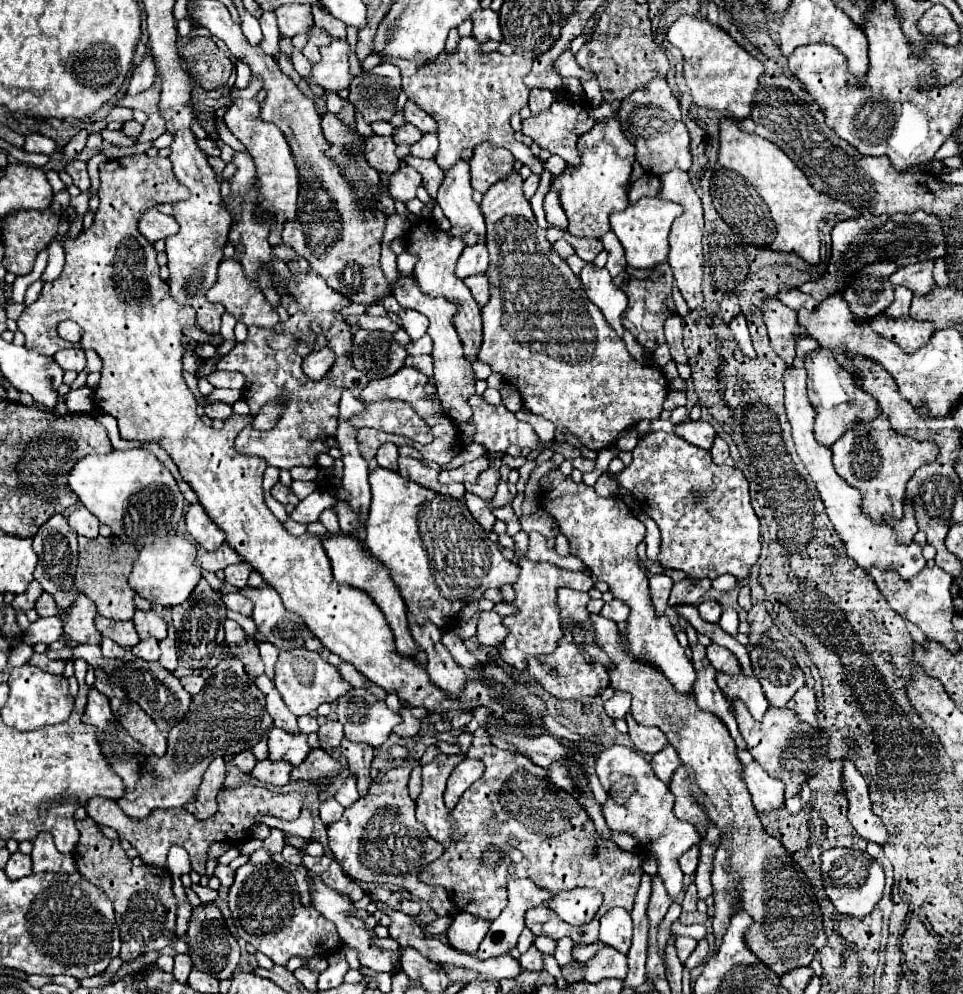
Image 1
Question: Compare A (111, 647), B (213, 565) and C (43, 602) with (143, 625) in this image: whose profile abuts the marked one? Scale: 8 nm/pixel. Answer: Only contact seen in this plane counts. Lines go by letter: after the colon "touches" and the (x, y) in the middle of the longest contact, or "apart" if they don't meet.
A: apart
B: apart
C: apart

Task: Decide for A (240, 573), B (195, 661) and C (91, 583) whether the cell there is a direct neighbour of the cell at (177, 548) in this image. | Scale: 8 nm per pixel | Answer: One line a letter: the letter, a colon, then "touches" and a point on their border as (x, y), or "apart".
A: apart
B: touches (189, 596)
C: touches (130, 573)

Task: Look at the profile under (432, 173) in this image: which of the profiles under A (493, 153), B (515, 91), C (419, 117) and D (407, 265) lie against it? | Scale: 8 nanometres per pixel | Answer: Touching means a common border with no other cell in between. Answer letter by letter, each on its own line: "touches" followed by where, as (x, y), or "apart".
A: apart
B: touches (439, 166)
C: apart
D: apart

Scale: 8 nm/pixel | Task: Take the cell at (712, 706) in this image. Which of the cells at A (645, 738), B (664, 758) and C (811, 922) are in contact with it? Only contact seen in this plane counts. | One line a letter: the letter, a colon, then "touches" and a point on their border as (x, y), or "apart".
A: apart
B: apart
C: touches (718, 718)

